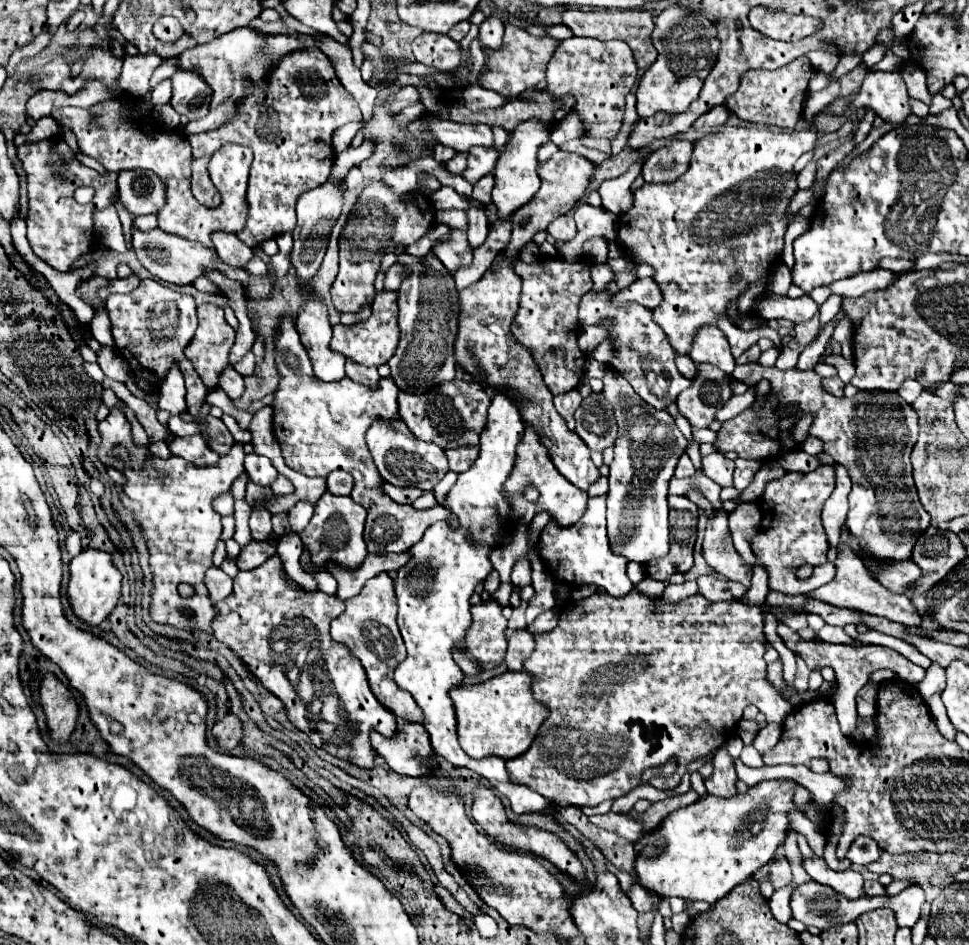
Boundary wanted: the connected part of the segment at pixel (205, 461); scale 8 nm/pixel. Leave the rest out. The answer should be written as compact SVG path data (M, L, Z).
M201 434L185 436L185 438L173 438L173 442L169 444L169 450L175 456L181 456L195 466L211 466L213 462L219 460L219 454L215 450L211 450L211 446L203 440Z

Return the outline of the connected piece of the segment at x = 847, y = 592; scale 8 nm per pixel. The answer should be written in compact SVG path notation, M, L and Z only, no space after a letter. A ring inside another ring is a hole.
M843 526L841 528L841 540L839 540L839 558L835 560L835 566L837 566L837 576L829 582L829 584L825 584L825 586L821 586L821 588L817 588L817 590L813 590L813 592L809 592L807 596L809 598L815 598L815 600L821 600L821 602L827 602L827 604L833 604L833 606L839 606L839 608L849 608L849 610L857 610L857 612L865 612L865 614L875 614L875 616L883 616L883 618L887 618L887 620L893 620L893 622L899 622L899 624L905 624L905 626L919 626L921 622L923 622L923 618L921 618L921 614L917 612L917 608L915 608L915 604L905 596L905 594L895 594L895 592L891 592L891 590L887 590L885 586L881 586L871 574L869 574L869 570L863 566L863 562L859 562L859 558L851 552L851 548L849 548L849 542L847 542L847 526Z

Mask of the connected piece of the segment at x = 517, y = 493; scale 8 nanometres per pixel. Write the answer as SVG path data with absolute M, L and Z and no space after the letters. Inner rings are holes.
M525 426L525 434L523 434L523 440L521 444L517 446L517 462L515 462L515 470L511 474L511 478L507 480L505 484L505 490L503 490L505 498L511 502L513 506L513 518L515 522L531 522L533 516L541 510L547 510L551 514L553 520L557 520L559 526L571 526L575 524L583 512L585 512L585 506L587 506L587 492L585 490L579 490L577 486L571 486L571 482L567 482L557 470L555 466L551 464L549 460L549 452L539 444L539 434L535 428L531 426ZM527 482L533 482L537 486L537 490L541 492L539 500L537 502L528 502L524 498L524 491Z

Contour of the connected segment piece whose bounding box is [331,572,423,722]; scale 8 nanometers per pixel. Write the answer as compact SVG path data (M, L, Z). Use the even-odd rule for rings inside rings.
M383 572L383 574L377 574L375 578L369 578L363 590L357 596L349 598L345 606L347 606L345 612L331 622L331 638L347 644L349 650L361 660L367 672L371 690L381 704L385 704L399 718L405 718L409 722L423 722L423 712L413 702L411 694L401 690L393 680L393 670L405 656L405 644L397 628L395 590L389 574Z

